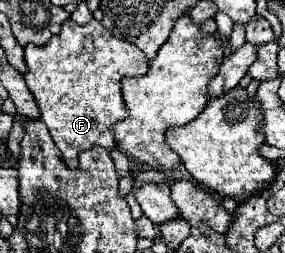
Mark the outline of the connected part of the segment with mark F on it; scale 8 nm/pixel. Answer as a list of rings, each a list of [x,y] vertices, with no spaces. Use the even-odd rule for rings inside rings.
[[[67,19],[63,23],[61,33],[51,37],[47,45],[27,45],[25,61],[29,73],[25,73],[23,79],[27,81],[29,91],[37,99],[37,105],[41,109],[41,121],[45,121],[55,145],[61,149],[67,167],[77,169],[77,155],[83,149],[103,145],[107,151],[113,151],[117,147],[111,129],[115,123],[127,119],[129,115],[125,109],[125,101],[121,97],[121,77],[147,73],[149,61],[143,51],[139,51],[135,45],[123,39],[113,37],[97,19],[91,19],[87,25],[77,25],[75,21]]]

